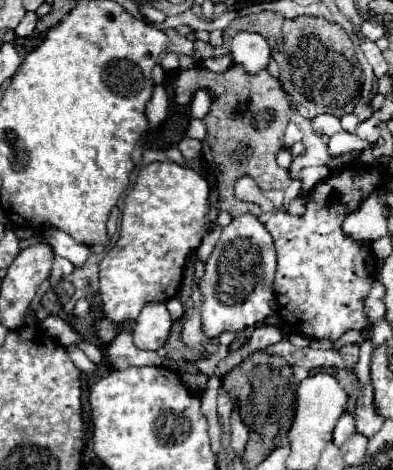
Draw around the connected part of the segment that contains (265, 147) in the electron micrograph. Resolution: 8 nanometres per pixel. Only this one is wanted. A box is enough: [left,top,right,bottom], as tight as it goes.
[173,64,293,216]

